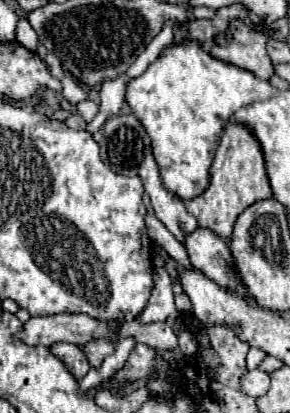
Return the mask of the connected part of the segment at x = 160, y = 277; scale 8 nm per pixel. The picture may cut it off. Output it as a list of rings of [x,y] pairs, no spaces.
[[[165,269],[153,271],[153,291],[149,297],[149,303],[145,311],[139,315],[143,323],[151,321],[165,321],[169,317],[179,317],[177,307],[173,303],[173,291],[171,291],[171,277]]]

